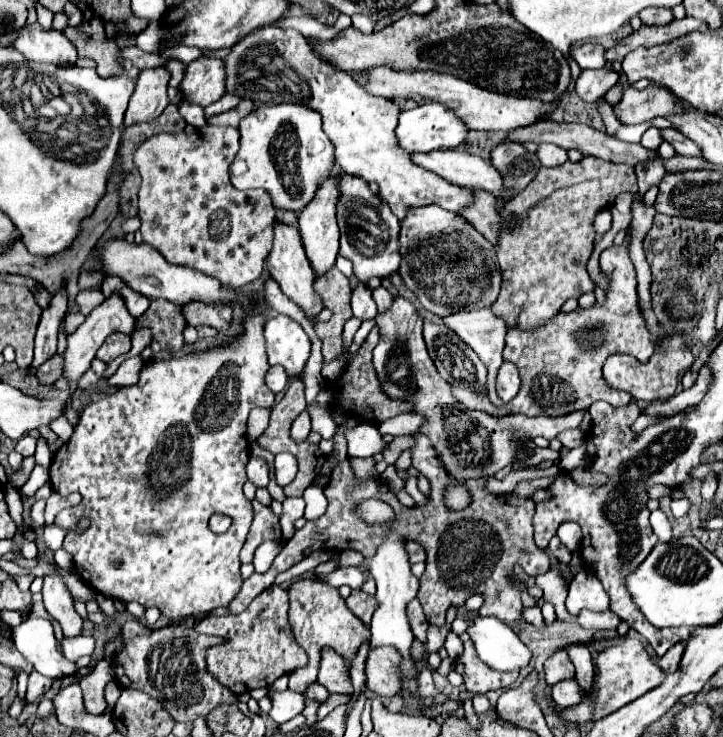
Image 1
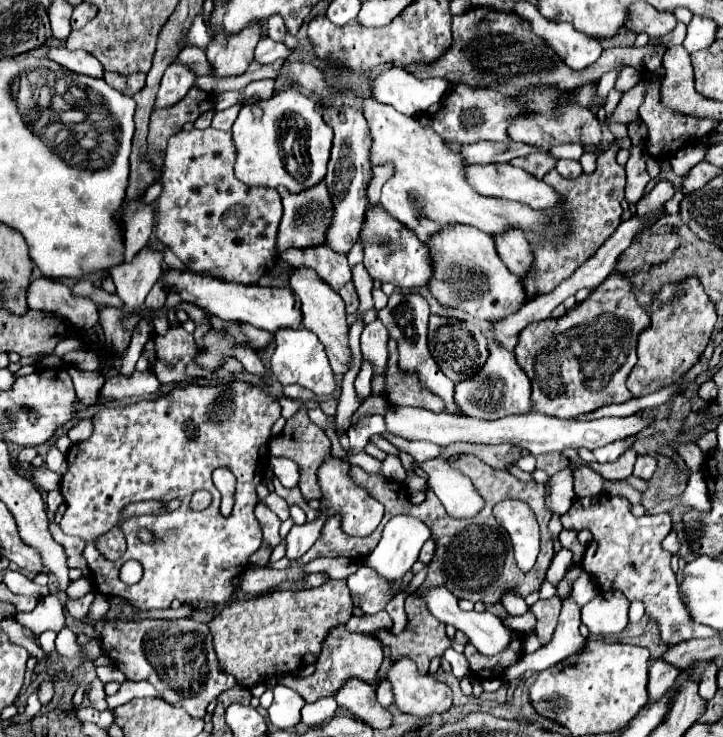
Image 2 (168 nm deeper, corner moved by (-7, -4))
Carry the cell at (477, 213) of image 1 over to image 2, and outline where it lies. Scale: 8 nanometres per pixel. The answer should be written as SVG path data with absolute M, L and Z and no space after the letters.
M508 230L502 236L494 236L498 256L508 266L508 270L520 278L526 278L532 272L534 254L530 250L530 242L526 240L524 232Z

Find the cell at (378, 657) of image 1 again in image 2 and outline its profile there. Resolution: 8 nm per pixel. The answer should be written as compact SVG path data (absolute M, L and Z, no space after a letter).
M410 658L396 660L388 672L388 680L400 712L428 718L432 714L442 714L452 706L450 688L434 676L420 676Z

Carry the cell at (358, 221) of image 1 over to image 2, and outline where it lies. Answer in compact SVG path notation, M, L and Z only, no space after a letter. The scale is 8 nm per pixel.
M382 206L368 208L366 222L360 232L360 240L364 242L364 266L372 280L390 282L398 288L426 288L432 280L432 258L428 252L428 244L420 242L412 230L400 226Z

